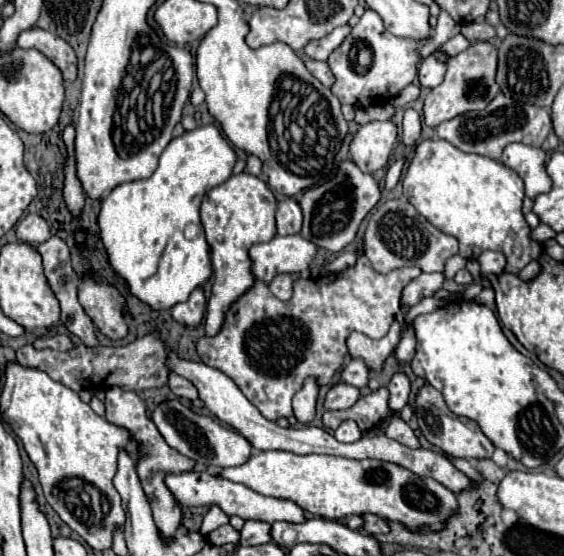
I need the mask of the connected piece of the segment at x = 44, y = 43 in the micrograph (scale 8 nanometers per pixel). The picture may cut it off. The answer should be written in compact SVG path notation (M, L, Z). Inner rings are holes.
M31 27L29 31L21 31L17 37L17 47L21 49L37 49L45 57L49 57L63 73L63 79L77 77L77 57L73 47L55 35L55 31L47 31L41 27Z

